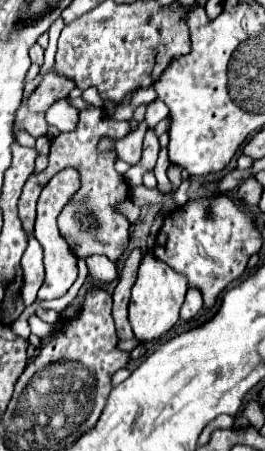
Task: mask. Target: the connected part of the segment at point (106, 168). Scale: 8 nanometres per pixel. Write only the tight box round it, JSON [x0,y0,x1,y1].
[18,107,132,261]

